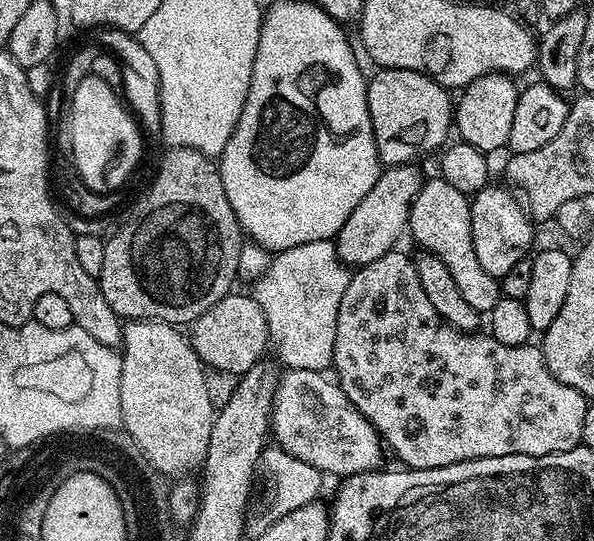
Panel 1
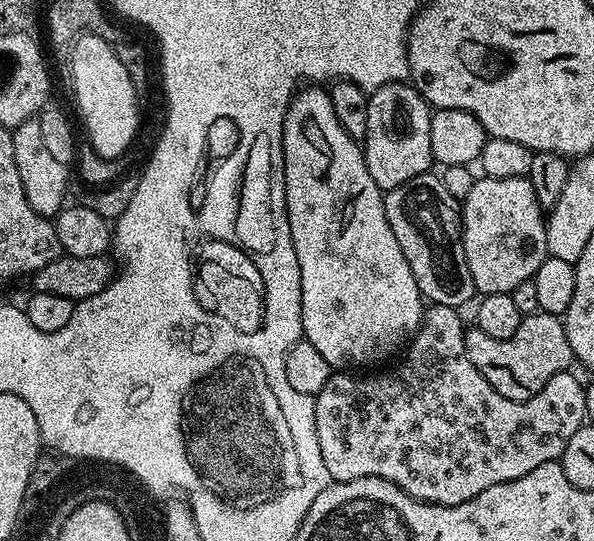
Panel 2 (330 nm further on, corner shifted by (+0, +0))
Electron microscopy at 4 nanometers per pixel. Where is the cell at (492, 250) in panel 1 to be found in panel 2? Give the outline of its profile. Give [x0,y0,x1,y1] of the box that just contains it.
[462,176,548,297]

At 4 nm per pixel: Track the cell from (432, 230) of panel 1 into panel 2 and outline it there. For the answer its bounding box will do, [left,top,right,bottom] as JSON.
[384,171,477,310]

